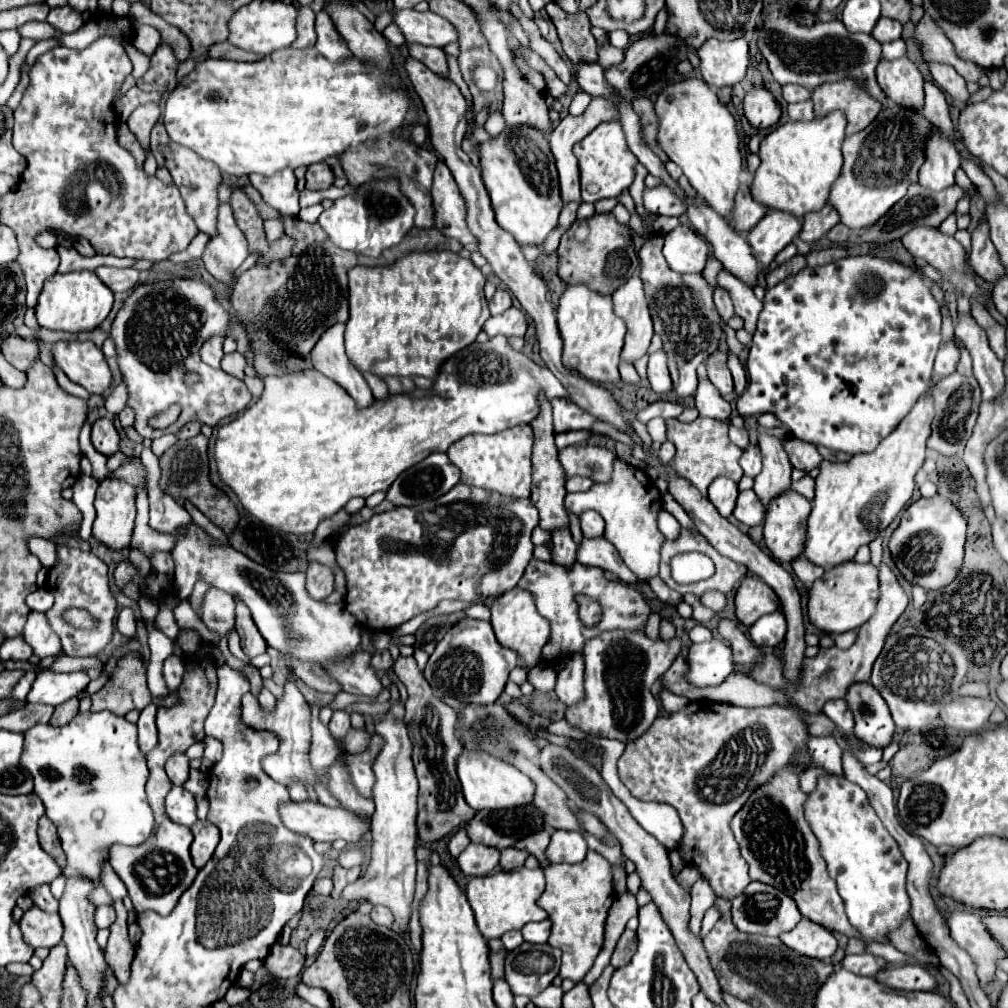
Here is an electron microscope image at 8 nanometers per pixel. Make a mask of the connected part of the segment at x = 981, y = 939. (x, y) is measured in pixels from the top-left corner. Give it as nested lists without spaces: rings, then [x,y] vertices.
[[[955,910],[953,914],[949,914],[947,924],[951,938],[973,958],[981,984],[987,984],[995,974],[997,962],[1007,958],[1005,948],[989,934],[981,918],[973,912]]]

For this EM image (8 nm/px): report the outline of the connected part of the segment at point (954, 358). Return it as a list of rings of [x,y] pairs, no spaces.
[[[943,342],[939,352],[937,352],[937,358],[935,358],[935,376],[943,378],[943,376],[949,376],[957,370],[957,364],[959,364],[959,350],[953,342]]]

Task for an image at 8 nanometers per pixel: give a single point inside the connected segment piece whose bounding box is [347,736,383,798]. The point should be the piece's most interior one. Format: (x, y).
(359, 766)

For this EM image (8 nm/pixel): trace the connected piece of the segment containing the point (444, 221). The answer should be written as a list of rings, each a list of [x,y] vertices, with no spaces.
[[[443,160],[435,166],[433,188],[431,188],[433,208],[435,208],[435,228],[445,236],[459,240],[469,252],[477,252],[477,240],[465,224],[465,202],[457,192],[457,184]]]

